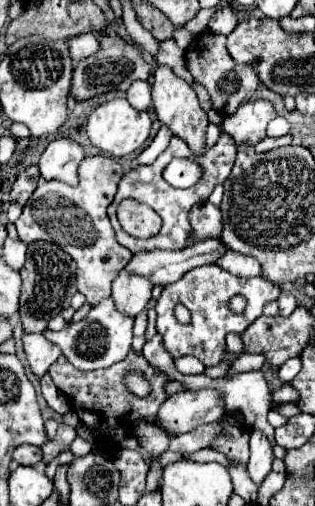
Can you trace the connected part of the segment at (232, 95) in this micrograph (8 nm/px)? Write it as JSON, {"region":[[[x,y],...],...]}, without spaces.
{"region":[[[200,34],[194,40],[194,44],[190,44],[190,48],[186,50],[186,62],[188,62],[190,74],[194,76],[196,82],[200,82],[208,90],[214,110],[222,116],[234,114],[240,104],[244,104],[252,98],[254,90],[260,84],[260,80],[254,76],[254,70],[250,66],[234,64],[232,56],[226,50],[226,36]]]}

